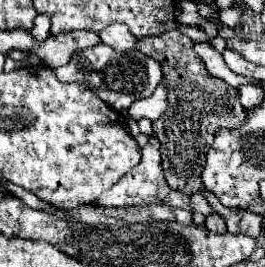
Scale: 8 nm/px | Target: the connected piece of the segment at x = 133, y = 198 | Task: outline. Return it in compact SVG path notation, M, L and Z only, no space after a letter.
M150 136L148 144L144 146L142 150L142 160L136 168L132 168L128 174L124 174L110 190L106 190L98 202L98 206L118 206L118 208L124 208L124 206L148 206L156 200L164 200L168 204L172 204L174 208L184 208L184 210L190 210L188 206L188 196L184 196L182 192L178 190L172 190L168 184L166 184L166 178L162 174L162 160L160 154L160 142L155 136Z

